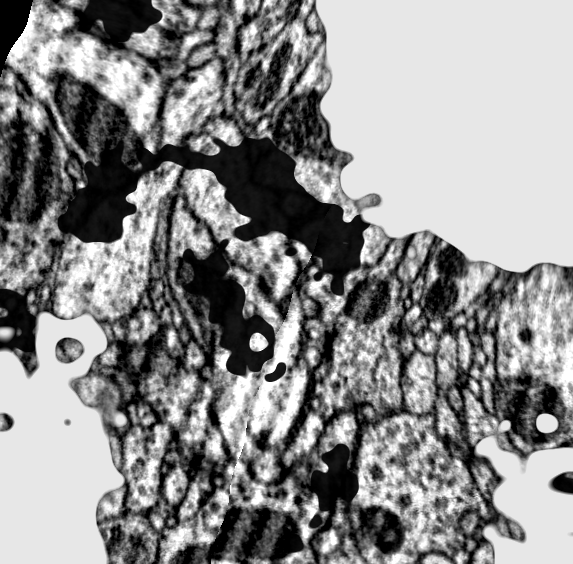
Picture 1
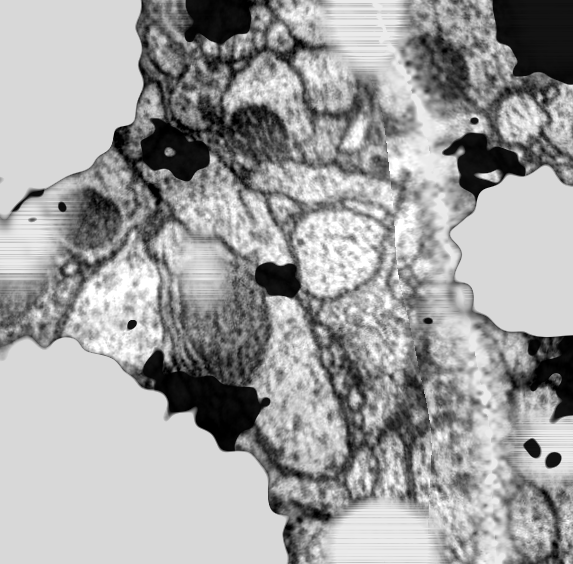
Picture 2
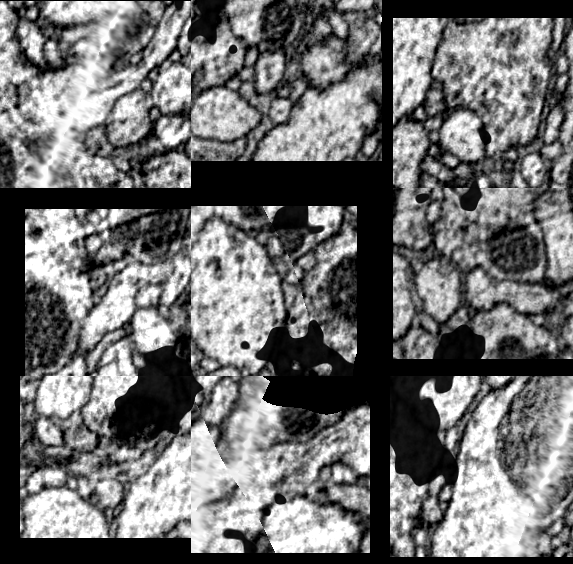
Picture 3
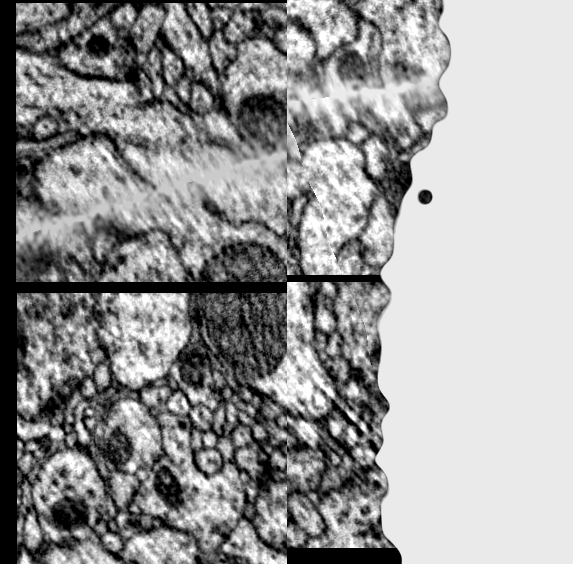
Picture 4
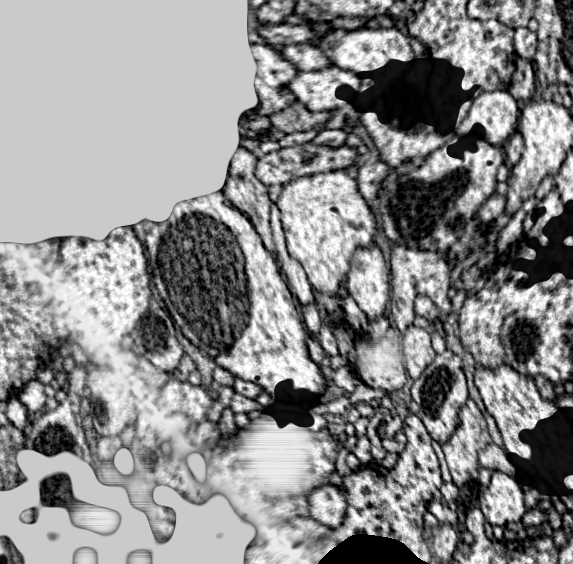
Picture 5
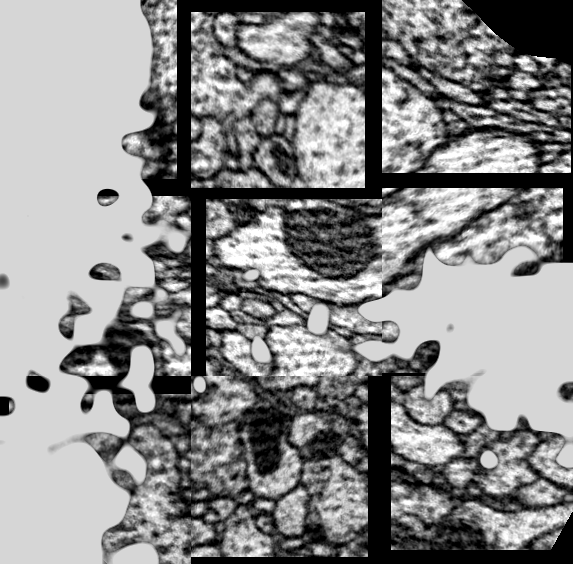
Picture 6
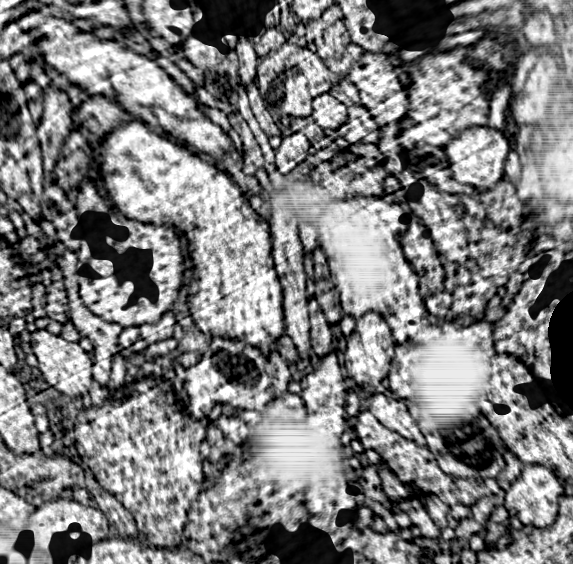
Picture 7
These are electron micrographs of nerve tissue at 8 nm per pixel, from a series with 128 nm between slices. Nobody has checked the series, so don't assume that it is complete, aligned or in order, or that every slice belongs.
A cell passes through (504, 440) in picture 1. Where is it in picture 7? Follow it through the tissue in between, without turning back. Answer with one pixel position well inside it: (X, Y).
(417, 246)

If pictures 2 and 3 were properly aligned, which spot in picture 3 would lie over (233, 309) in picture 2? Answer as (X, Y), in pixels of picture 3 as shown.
(543, 429)

